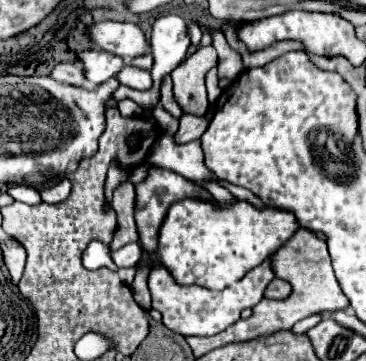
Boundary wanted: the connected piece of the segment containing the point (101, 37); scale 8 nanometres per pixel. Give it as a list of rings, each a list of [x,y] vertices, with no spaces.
[[[102,21],[90,27],[92,41],[114,55],[124,59],[142,57],[148,53],[150,43],[144,37],[144,31],[134,23],[116,23],[116,21]]]

